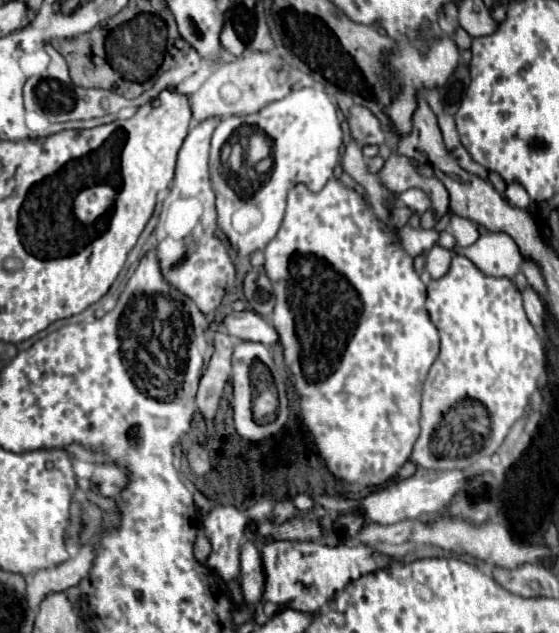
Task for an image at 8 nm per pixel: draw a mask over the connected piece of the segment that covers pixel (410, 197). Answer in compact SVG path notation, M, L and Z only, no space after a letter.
M407 189L407 191L403 191L403 193L399 195L399 199L401 199L409 209L413 209L413 211L417 211L417 213L423 213L423 211L427 211L427 209L431 207L431 201L429 201L427 193L421 191L421 189Z

